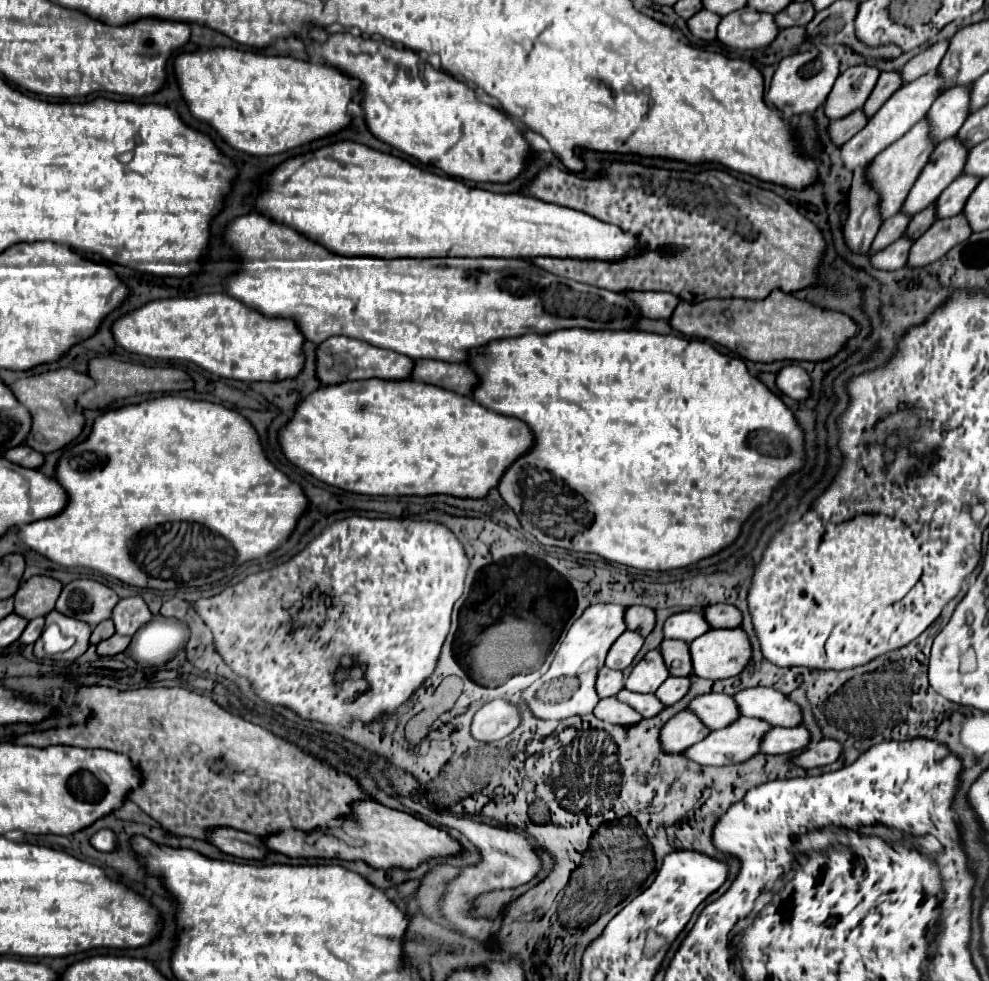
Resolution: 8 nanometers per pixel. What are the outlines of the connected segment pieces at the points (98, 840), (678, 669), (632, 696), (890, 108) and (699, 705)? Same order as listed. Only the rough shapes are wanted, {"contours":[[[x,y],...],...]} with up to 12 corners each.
{"contours":[[[98,830],[90,838],[96,850],[114,850],[114,834]],[[664,640],[660,652],[670,676],[688,676],[690,652],[682,640]],[[622,688],[616,700],[644,718],[656,716],[664,704],[652,694]],[[926,74],[902,86],[840,148],[854,172],[902,138],[938,96]],[[702,694],[686,710],[710,730],[738,718],[728,694]]]}

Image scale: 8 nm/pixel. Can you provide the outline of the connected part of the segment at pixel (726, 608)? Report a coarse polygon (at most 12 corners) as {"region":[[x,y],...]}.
{"region":[[730,604],[704,608],[712,628],[736,628],[742,614]]}

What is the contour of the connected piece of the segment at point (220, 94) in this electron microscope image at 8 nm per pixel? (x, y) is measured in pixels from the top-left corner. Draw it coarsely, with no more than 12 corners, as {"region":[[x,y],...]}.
{"region":[[184,52],[190,114],[280,154],[348,126],[360,86],[324,64]]}

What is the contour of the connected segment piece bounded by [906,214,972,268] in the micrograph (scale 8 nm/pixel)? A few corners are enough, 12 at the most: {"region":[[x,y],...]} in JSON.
{"region":[[966,218],[936,220],[910,248],[908,268],[940,260],[972,234]]}

